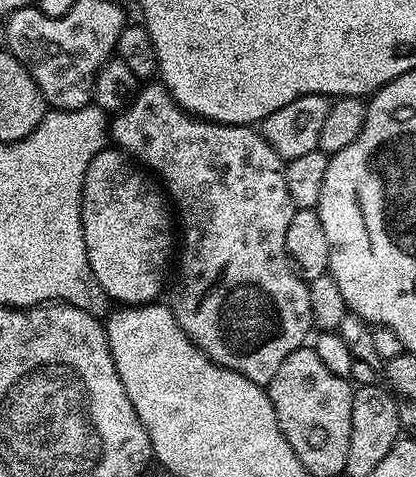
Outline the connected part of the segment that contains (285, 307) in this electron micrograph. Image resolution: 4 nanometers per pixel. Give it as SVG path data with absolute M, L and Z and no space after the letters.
M152 81L139 88L138 94L132 104L119 112L110 123L110 139L119 150L131 157L137 164L143 165L159 182L178 216L178 231L184 234L184 248L179 248L178 262L174 267L176 280L171 280L170 290L166 295L167 306L172 308L172 316L178 321L178 325L188 334L188 338L204 352L208 358L213 359L219 367L230 369L234 373L242 373L250 381L266 385L278 373L278 365L290 357L302 346L305 346L308 330L313 330L312 314L310 313L310 293L308 284L296 274L292 263L288 260L286 253L286 229L290 225L290 217L293 213L290 193L286 193L286 177L284 169L285 160L274 153L274 149L264 139L259 130L248 125L233 125L231 123L210 123L207 119L198 119L195 115L183 111L178 104L172 100L172 95L159 82Z

